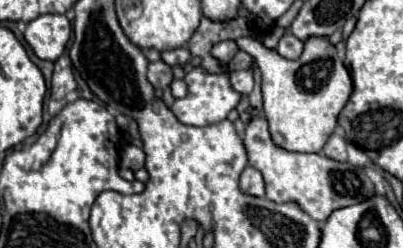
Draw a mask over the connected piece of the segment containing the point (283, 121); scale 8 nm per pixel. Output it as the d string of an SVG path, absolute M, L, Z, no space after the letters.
M251 35L237 39L237 47L247 51L261 71L263 113L269 123L273 143L287 151L321 153L337 125L339 111L345 107L353 91L351 77L343 61L337 57L335 47L327 41L327 37L307 39L303 55L297 61L281 57L275 49L267 49L263 41Z

